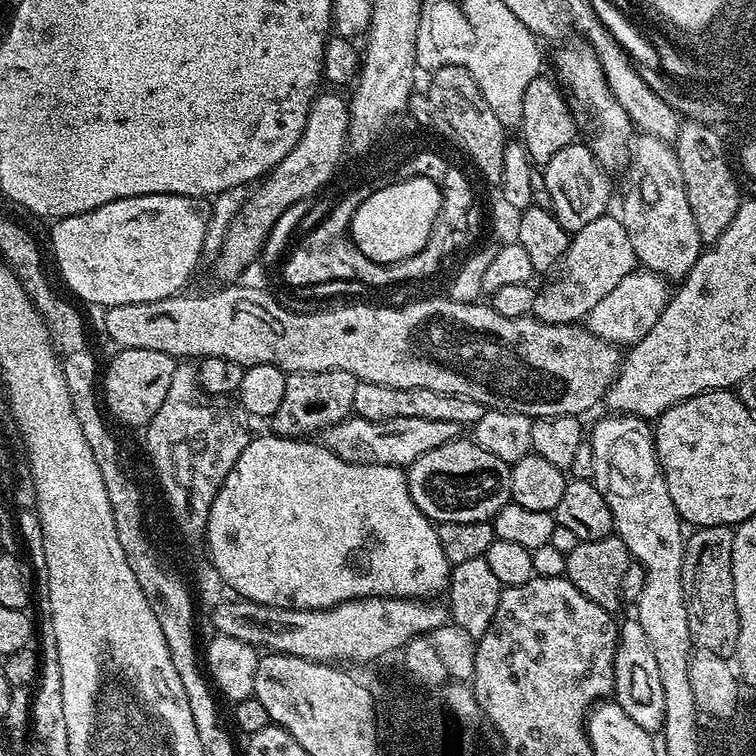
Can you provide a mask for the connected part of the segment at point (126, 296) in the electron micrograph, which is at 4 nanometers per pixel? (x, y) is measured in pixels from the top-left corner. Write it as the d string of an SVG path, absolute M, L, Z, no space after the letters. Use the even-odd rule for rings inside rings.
M142 194L134 198L118 198L86 214L59 217L52 228L52 256L65 286L77 301L101 304L104 310L127 304L158 302L177 295L183 289L180 287L191 278L192 271L199 266L200 256L205 255L209 211L209 205L198 196Z

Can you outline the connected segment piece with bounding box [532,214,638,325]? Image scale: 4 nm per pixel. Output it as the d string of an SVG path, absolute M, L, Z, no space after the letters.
M614 214L599 216L573 233L566 254L547 275L548 280L537 289L532 313L537 320L550 325L577 323L585 319L626 274L635 271L637 264L630 236L619 217Z

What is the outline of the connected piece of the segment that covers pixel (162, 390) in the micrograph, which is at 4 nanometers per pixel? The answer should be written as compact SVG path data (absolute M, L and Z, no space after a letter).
M122 348L102 372L102 404L113 421L128 428L147 429L149 422L158 414L162 402L170 390L174 378L177 357L162 354L162 350L134 350Z

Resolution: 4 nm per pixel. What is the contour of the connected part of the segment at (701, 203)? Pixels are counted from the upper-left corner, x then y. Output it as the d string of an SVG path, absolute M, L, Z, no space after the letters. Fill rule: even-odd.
M690 121L681 123L674 141L678 166L682 166L686 198L690 198L694 223L698 226L701 241L704 242L715 242L728 229L742 199L740 188L732 177L732 168L728 165L728 152L724 145L725 138L717 138L706 128L700 128L700 125Z

